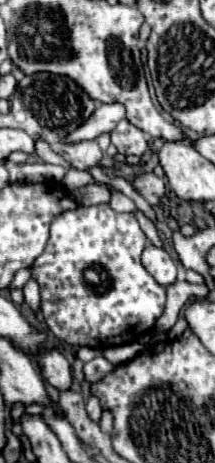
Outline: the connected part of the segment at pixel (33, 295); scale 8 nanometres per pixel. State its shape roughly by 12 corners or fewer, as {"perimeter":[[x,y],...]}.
{"perimeter":[[29,279],[23,287],[25,303],[33,313],[41,303],[37,281]]}

